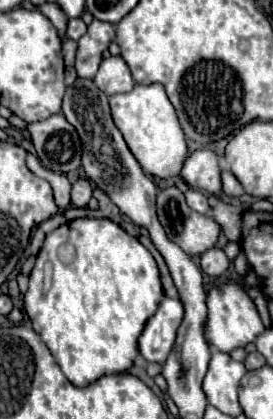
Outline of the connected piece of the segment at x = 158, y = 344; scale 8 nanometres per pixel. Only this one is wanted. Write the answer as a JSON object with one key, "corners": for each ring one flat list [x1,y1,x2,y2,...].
{"corners":[[165,296,159,302,157,312,147,320,147,324,139,336,139,342,137,342,139,354,147,362,163,364,167,360,167,356,173,348,181,318,183,318,181,300]]}

